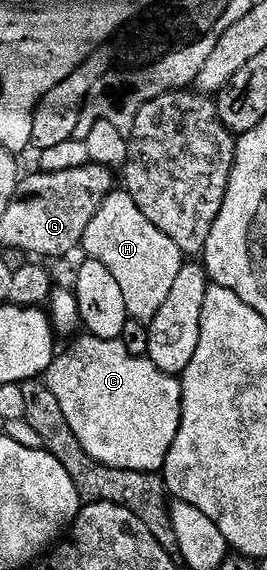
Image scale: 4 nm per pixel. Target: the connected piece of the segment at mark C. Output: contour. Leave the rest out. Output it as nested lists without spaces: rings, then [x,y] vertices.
[[[90,336],[76,337],[67,351],[56,353],[45,381],[53,402],[59,405],[58,413],[69,420],[73,436],[97,460],[118,470],[136,470],[142,474],[162,471],[169,448],[177,436],[183,411],[183,384],[176,375],[161,372],[144,356],[133,356],[121,340],[101,340]]]

